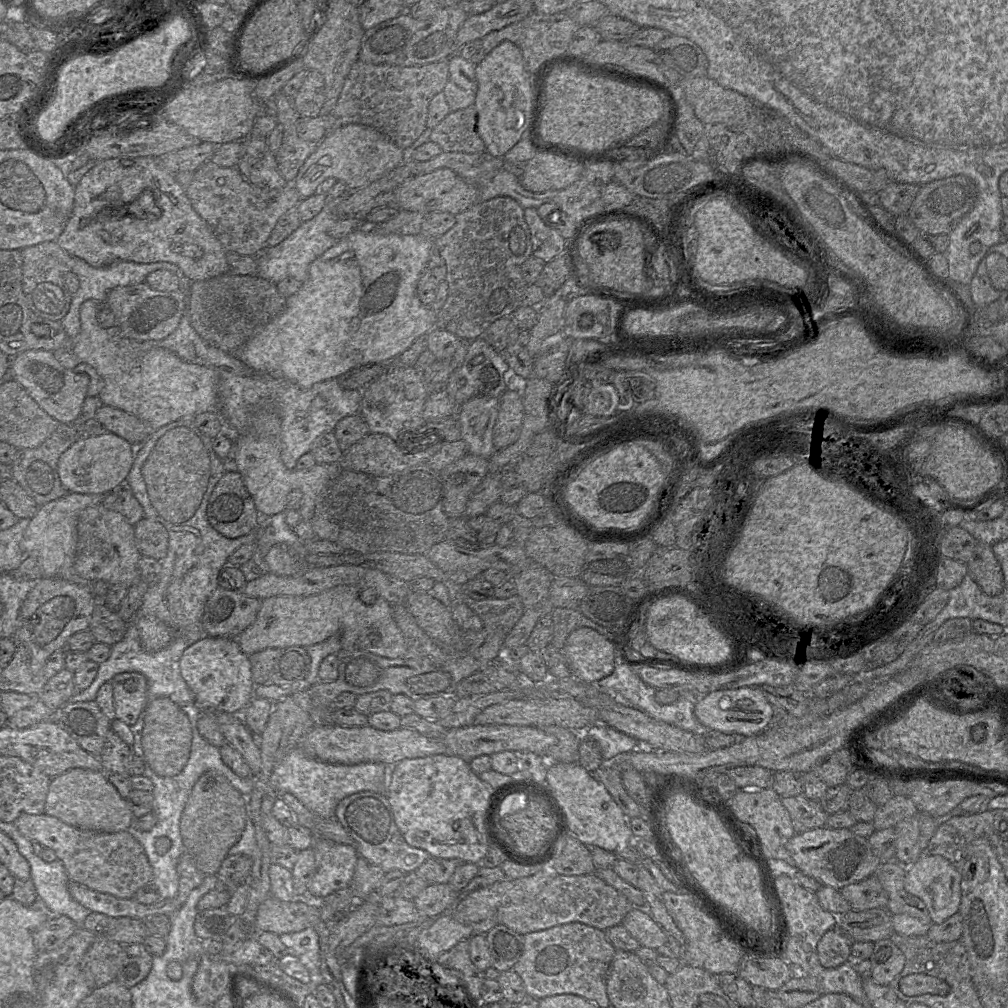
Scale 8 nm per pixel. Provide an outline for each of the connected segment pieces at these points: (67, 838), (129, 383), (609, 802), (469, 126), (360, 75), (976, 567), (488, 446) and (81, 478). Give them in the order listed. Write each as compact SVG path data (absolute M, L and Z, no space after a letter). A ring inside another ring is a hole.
M45 813L22 814L13 823L32 843L40 843L55 852L70 881L122 899L133 898L139 888L152 882L153 870L144 848L128 830L107 833L80 829Z
M87 300L80 307L80 331L72 339L72 352L92 366L104 381L99 399L106 406L121 409L139 418L151 435L180 419L192 419L203 412L218 412L218 373L192 364L171 351L157 347L159 341L131 340L117 329L104 329L97 321L99 303Z
M549 763L546 784L566 814L568 832L583 844L613 853L632 845L629 819L606 787L580 763Z
M473 105L451 111L437 126L431 130L429 140L437 143L444 152L479 153L486 151L483 140L476 130L477 111Z
M359 59L345 79L332 115L341 125L364 124L386 135L401 149L409 148L427 128L428 106L449 81L447 60L401 67L367 64Z
M978 542L972 557L967 562L968 573L984 593L999 595L1004 589L1004 575L992 545Z
M475 396L465 401L457 413L461 438L468 446L468 453L489 459L496 451L493 443L493 429L499 411L499 398Z
M113 433L80 437L59 457L57 471L60 481L71 493L105 495L125 485L135 452L135 446Z

